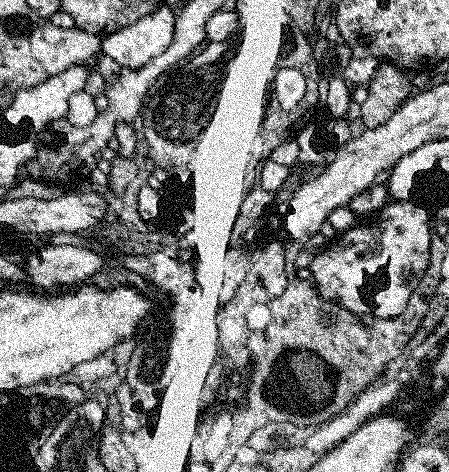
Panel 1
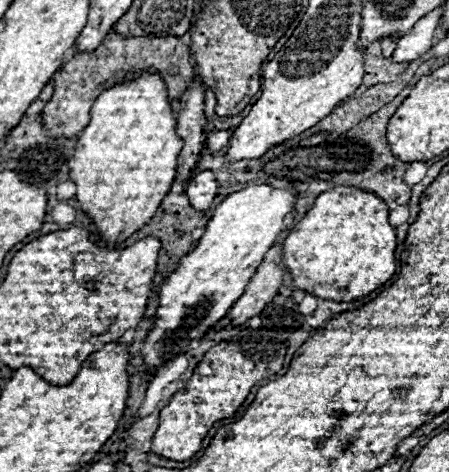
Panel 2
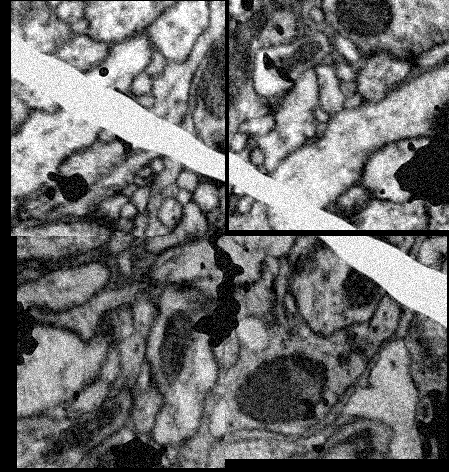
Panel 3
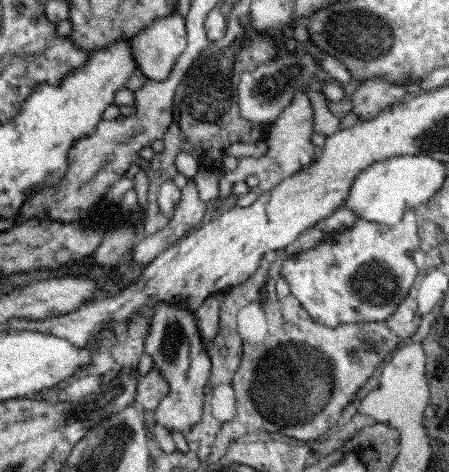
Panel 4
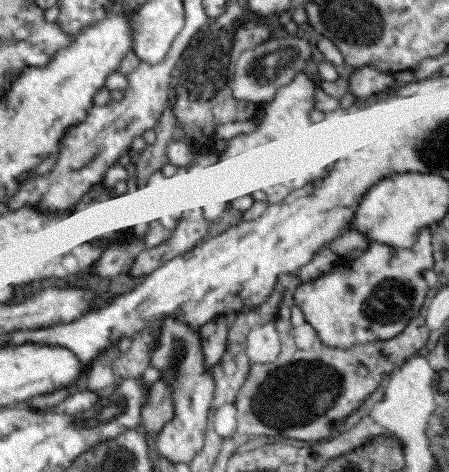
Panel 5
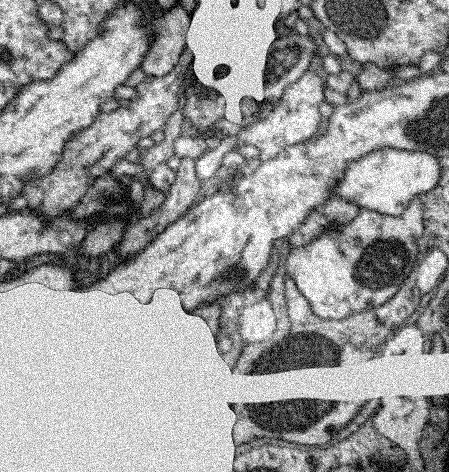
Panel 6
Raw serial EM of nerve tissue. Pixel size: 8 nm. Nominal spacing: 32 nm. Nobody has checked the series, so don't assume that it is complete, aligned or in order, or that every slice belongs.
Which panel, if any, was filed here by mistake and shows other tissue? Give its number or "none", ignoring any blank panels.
2

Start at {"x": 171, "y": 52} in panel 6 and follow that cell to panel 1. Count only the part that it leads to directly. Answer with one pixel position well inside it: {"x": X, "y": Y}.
{"x": 132, "y": 49}

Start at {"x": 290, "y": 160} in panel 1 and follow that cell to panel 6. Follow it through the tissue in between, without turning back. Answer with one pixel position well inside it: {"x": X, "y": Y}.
{"x": 225, "y": 126}

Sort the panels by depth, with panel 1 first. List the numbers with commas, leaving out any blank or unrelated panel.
1, 3, 4, 5, 6

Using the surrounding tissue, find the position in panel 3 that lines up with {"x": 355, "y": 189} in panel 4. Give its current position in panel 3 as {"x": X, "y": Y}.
{"x": 364, "y": 170}

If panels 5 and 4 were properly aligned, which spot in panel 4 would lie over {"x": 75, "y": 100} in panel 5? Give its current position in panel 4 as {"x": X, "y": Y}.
{"x": 85, "y": 115}

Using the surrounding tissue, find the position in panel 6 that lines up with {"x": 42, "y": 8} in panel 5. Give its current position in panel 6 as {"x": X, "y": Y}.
{"x": 50, "y": 24}

